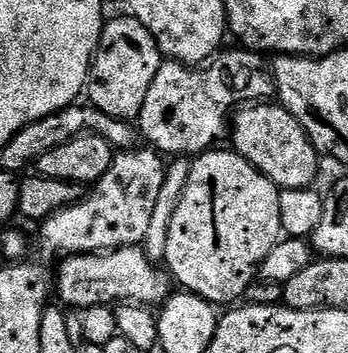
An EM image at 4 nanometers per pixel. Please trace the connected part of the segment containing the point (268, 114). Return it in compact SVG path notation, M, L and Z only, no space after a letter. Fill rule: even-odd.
M254 103L239 108L232 119L231 139L233 150L252 163L279 189L306 189L313 186L320 154L303 125L281 104Z

